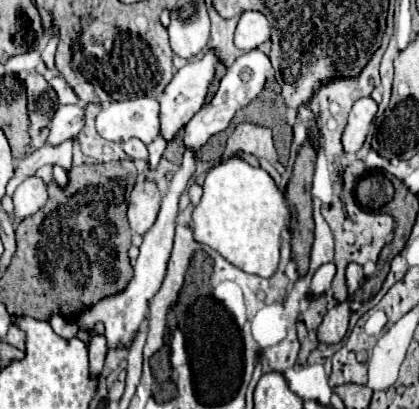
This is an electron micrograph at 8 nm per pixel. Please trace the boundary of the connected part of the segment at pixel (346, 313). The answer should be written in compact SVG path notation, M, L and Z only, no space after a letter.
M340 303L334 309L330 309L324 315L322 325L318 327L318 341L332 345L332 343L340 343L348 331L348 319L350 319L350 305L348 303Z

